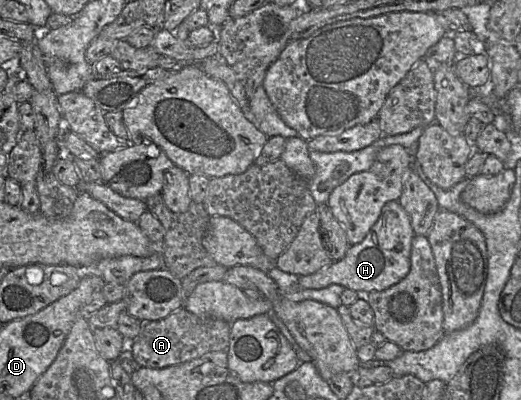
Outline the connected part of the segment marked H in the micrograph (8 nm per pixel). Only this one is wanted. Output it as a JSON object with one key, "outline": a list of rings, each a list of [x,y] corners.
{"outline":[[[389,201],[363,241],[349,247],[344,258],[319,271],[299,277],[302,289],[321,289],[339,284],[354,291],[382,291],[400,282],[410,271],[410,253],[415,236],[410,217],[397,201]]]}

